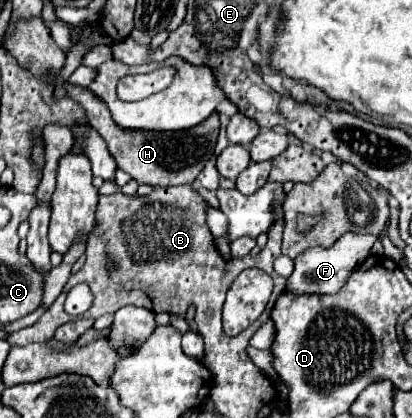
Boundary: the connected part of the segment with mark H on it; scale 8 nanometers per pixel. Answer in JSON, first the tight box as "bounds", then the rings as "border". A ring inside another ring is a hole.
{"bounds":[64,80,220,186],"border":[[[64,80],[64,90],[66,90],[68,98],[72,98],[76,104],[80,104],[84,108],[90,126],[106,140],[108,152],[116,160],[118,168],[128,172],[140,184],[150,184],[150,186],[190,184],[202,172],[204,164],[212,156],[212,148],[216,146],[218,132],[220,132],[218,112],[214,112],[202,124],[198,124],[194,128],[188,128],[188,130],[182,130],[182,132],[180,130],[178,132],[126,130],[112,120],[112,114],[110,114],[108,106],[94,92],[90,92],[86,86],[76,86],[76,84],[70,84],[68,80]],[[172,140],[174,140],[174,150],[172,150]]]}

